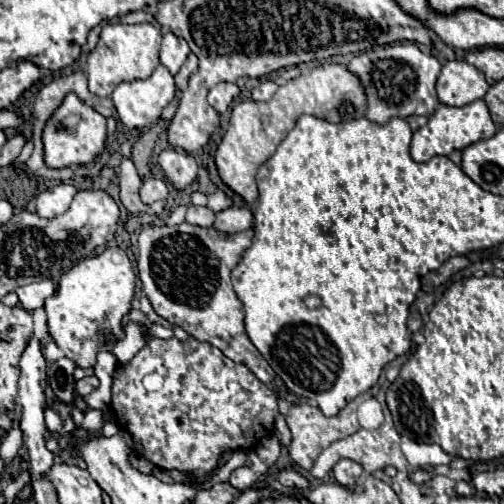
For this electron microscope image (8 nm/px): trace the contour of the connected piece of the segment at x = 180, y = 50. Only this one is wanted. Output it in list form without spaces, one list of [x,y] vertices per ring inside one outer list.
[[[167,31],[163,35],[163,43],[161,43],[161,49],[159,49],[159,57],[161,57],[161,63],[169,69],[171,75],[175,75],[179,71],[179,67],[185,63],[187,55],[189,55],[189,45],[185,43],[183,37],[177,37],[175,33]]]

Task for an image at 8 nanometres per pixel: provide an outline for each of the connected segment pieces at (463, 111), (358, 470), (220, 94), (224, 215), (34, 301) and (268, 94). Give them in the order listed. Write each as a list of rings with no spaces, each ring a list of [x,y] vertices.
[[[473,101],[465,107],[449,107],[449,105],[439,105],[439,109],[429,117],[427,125],[421,127],[419,131],[413,133],[413,141],[411,141],[411,157],[417,163],[425,163],[435,155],[449,155],[453,149],[465,149],[467,145],[481,141],[481,139],[489,139],[491,135],[497,133],[495,123],[491,121],[489,109],[485,105],[485,101]]]
[[[341,459],[333,467],[333,477],[343,487],[355,487],[355,483],[359,483],[359,479],[363,477],[363,467],[359,467],[359,463],[351,459]]]
[[[219,83],[209,91],[207,101],[211,103],[211,107],[219,113],[227,111],[227,107],[231,105],[231,101],[239,95],[239,87],[235,83]]]
[[[229,207],[221,213],[217,213],[217,219],[213,223],[215,229],[231,235],[231,233],[239,233],[245,231],[253,225],[253,213],[247,207]]]
[[[43,279],[43,281],[37,281],[37,283],[29,283],[29,285],[23,285],[23,287],[17,287],[15,293],[19,297],[19,305],[27,311],[35,311],[39,307],[43,307],[43,301],[47,297],[51,297],[55,293],[57,285],[51,281],[51,279]]]
[[[267,79],[267,81],[263,81],[259,87],[253,89],[253,99],[255,99],[255,101],[269,101],[275,91],[277,91],[277,83]]]

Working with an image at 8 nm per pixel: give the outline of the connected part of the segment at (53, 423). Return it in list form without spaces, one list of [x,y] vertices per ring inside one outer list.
[[[45,409],[45,421],[47,421],[47,429],[53,433],[53,437],[59,437],[61,419],[57,419],[57,415],[51,409]]]

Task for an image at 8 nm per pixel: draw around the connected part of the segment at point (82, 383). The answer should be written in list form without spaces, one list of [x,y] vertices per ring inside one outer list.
[[[95,375],[83,377],[83,379],[77,381],[77,393],[79,393],[79,395],[89,395],[91,391],[95,391],[95,389],[99,387],[99,384],[99,379],[97,379]]]

